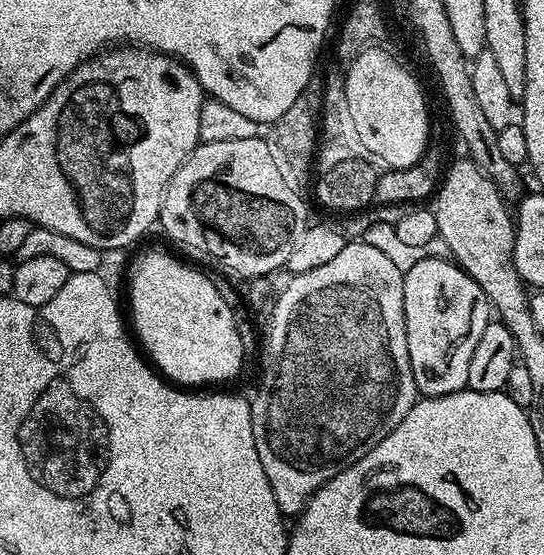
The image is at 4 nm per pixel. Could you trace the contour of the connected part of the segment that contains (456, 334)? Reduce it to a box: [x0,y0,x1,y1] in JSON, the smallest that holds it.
[404,258,491,397]

